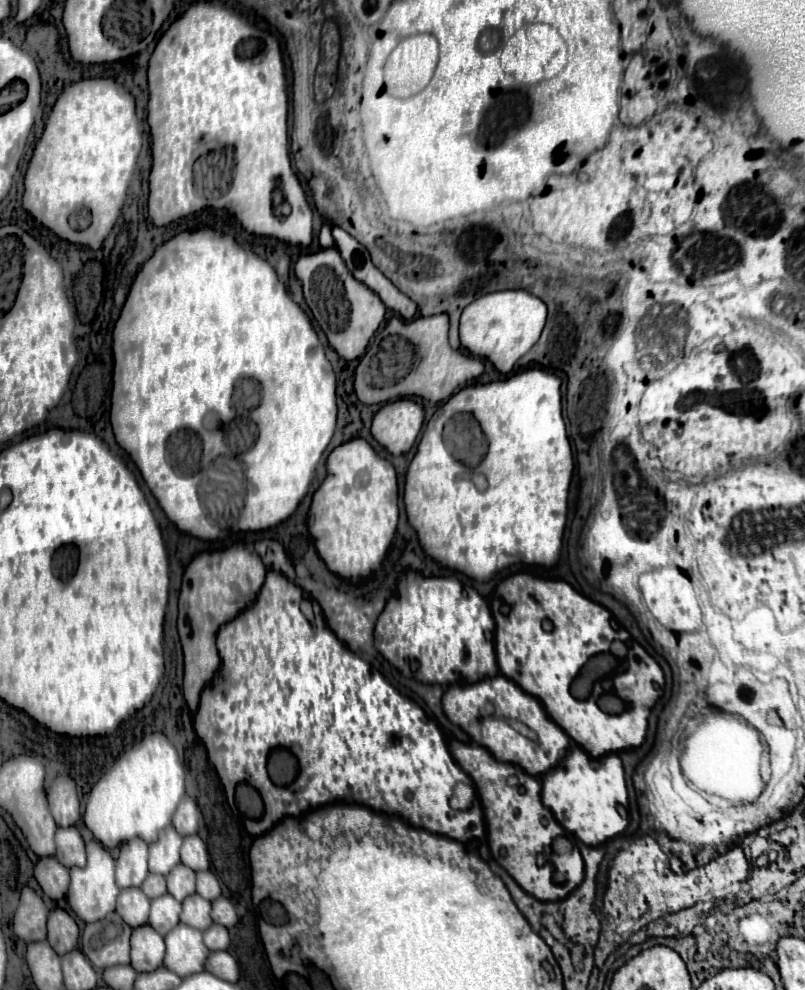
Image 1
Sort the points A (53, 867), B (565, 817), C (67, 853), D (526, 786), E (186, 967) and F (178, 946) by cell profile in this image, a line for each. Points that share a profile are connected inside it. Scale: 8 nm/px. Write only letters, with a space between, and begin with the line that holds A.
A
B
C
D
E F

